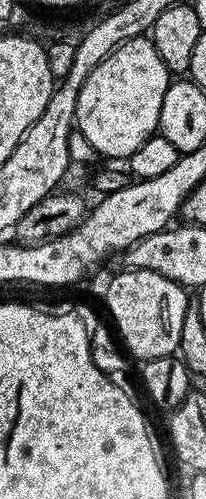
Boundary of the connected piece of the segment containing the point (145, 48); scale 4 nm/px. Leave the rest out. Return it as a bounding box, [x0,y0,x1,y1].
[74,37,171,160]

